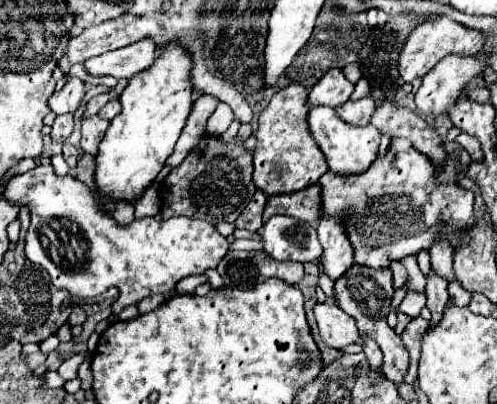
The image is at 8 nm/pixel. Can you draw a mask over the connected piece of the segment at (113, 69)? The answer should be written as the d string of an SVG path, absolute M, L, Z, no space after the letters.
M142 39L134 45L92 57L84 63L84 71L92 77L112 75L116 79L132 79L134 75L146 71L158 57L156 45L150 39Z

